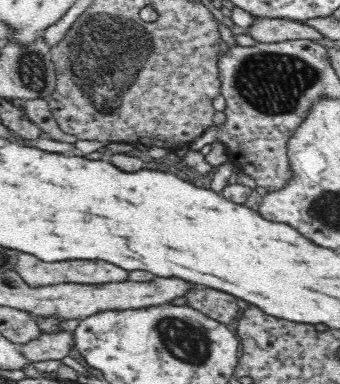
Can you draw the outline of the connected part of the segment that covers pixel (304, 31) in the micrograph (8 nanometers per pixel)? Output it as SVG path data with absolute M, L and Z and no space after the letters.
M253 16L253 24L248 27L249 37L259 43L280 43L295 39L307 39L315 42L324 36L309 25L296 23L285 18L265 18Z

